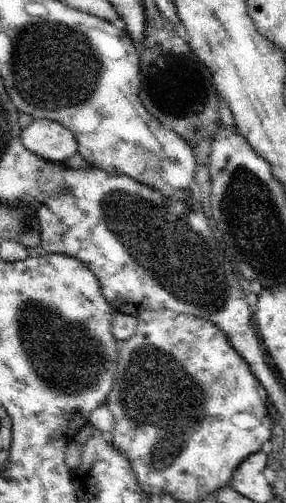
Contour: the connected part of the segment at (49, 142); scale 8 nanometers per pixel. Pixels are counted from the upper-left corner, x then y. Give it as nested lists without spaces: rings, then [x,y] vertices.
[[[50,119],[34,120],[20,134],[21,143],[41,159],[52,163],[64,163],[78,152],[77,139],[61,123]]]

